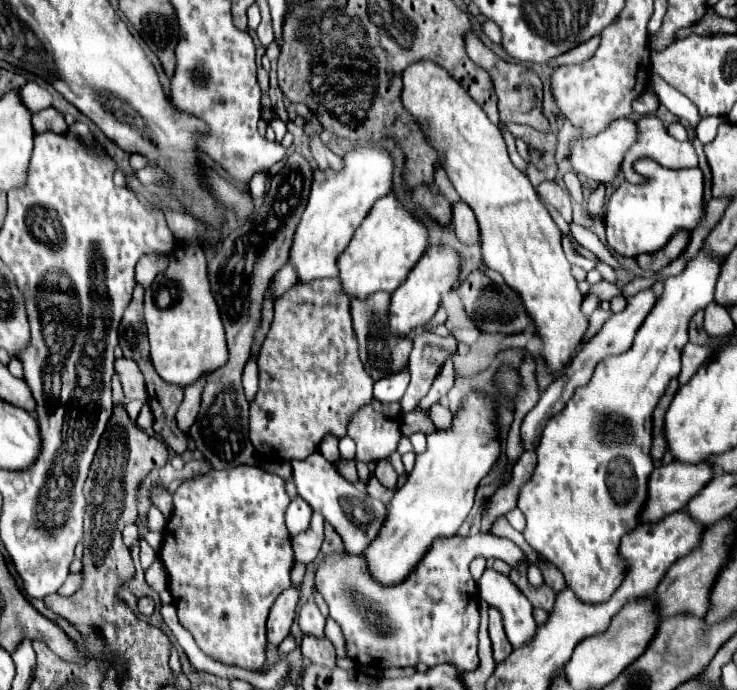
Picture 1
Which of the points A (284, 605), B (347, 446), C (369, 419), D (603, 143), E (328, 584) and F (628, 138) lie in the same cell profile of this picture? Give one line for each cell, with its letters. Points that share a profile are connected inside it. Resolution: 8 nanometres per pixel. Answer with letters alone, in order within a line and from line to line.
A
B
C
D F
E

